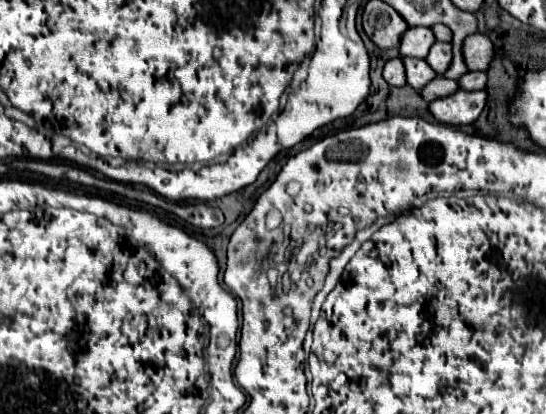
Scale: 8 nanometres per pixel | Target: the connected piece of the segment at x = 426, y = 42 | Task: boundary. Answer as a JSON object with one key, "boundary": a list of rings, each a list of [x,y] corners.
{"boundary":[[[409,28],[409,32],[403,34],[399,52],[401,56],[411,56],[411,58],[425,58],[435,44],[435,34],[431,28]]]}

